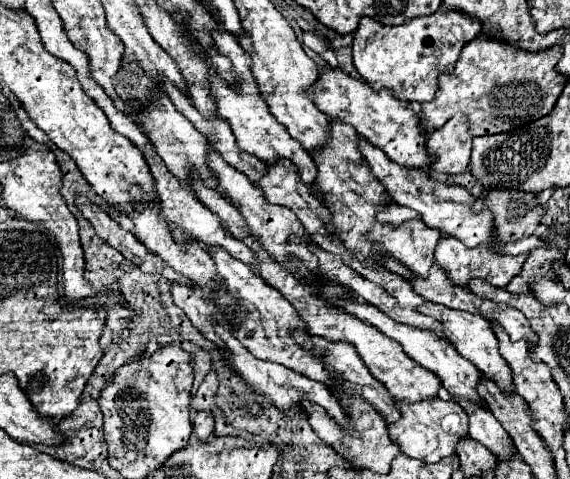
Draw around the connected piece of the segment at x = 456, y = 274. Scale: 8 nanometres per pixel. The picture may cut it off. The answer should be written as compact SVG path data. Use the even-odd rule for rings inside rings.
M443 237L439 239L439 245L435 249L435 263L437 267L445 269L447 277L451 283L459 283L459 287L465 287L469 285L469 281L473 279L483 279L487 283L491 283L493 287L501 287L505 289L507 283L521 273L521 267L525 263L527 255L521 255L521 257L509 257L509 255L493 255L491 251L487 251L485 247L475 247L475 249L469 249L465 247L461 241L457 241L455 237Z

